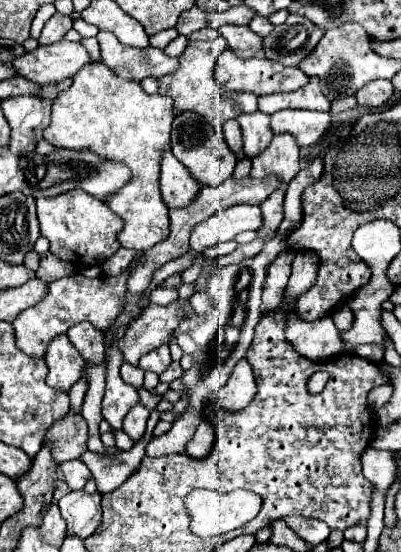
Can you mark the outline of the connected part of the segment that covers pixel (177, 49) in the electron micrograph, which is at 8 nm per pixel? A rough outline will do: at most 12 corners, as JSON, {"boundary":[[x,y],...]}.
{"boundary":[[178,36],[164,48],[170,56],[180,56],[190,42],[188,36]]}

